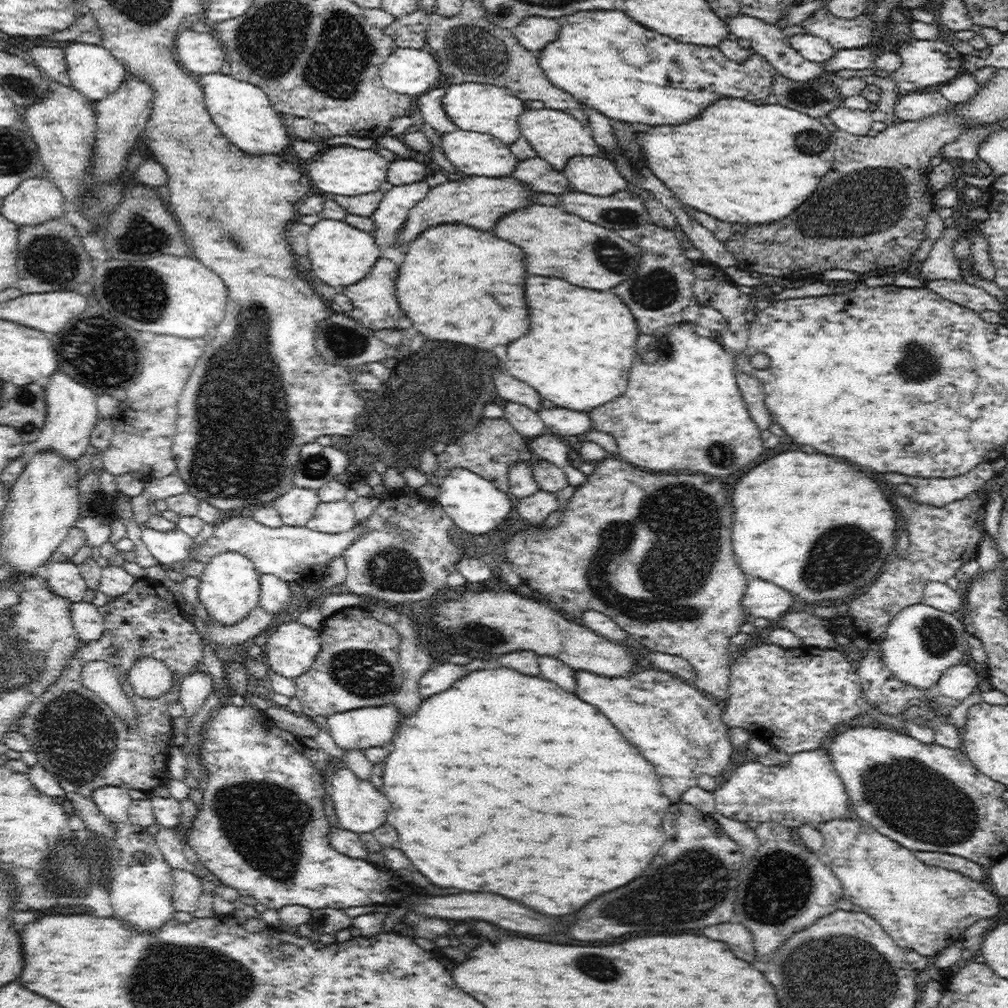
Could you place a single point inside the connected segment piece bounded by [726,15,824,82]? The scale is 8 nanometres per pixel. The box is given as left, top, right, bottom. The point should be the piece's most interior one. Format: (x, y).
(765, 39)

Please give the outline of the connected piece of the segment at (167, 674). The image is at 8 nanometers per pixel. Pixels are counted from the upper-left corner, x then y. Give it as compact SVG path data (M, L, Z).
M139 656L129 668L127 682L138 697L158 698L173 687L173 674L158 659Z

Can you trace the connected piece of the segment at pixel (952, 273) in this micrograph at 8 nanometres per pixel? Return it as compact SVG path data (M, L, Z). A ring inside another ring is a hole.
M944 227L939 239L933 244L927 259L922 262L922 276L926 276L928 280L962 281L958 259L952 253L952 247L959 236L960 233L955 227Z

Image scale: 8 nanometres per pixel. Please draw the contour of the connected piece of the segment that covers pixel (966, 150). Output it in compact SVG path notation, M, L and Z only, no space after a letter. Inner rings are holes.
M990 127L968 129L962 132L954 142L948 142L946 146L942 146L939 154L946 159L957 158L974 163L978 155L978 148L986 140L988 134L990 134Z

